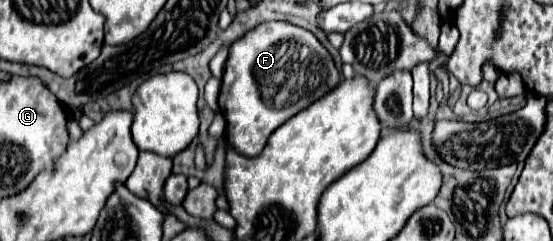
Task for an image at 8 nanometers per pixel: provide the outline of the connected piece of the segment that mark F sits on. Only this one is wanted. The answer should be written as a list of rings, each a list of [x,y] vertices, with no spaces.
[[[264,22],[254,30],[246,32],[228,48],[228,60],[224,66],[222,88],[220,88],[220,110],[226,120],[226,150],[234,148],[238,154],[252,158],[258,156],[272,134],[280,124],[308,108],[312,102],[320,100],[328,92],[332,92],[340,82],[340,72],[334,66],[330,52],[318,42],[318,38],[290,22]]]

